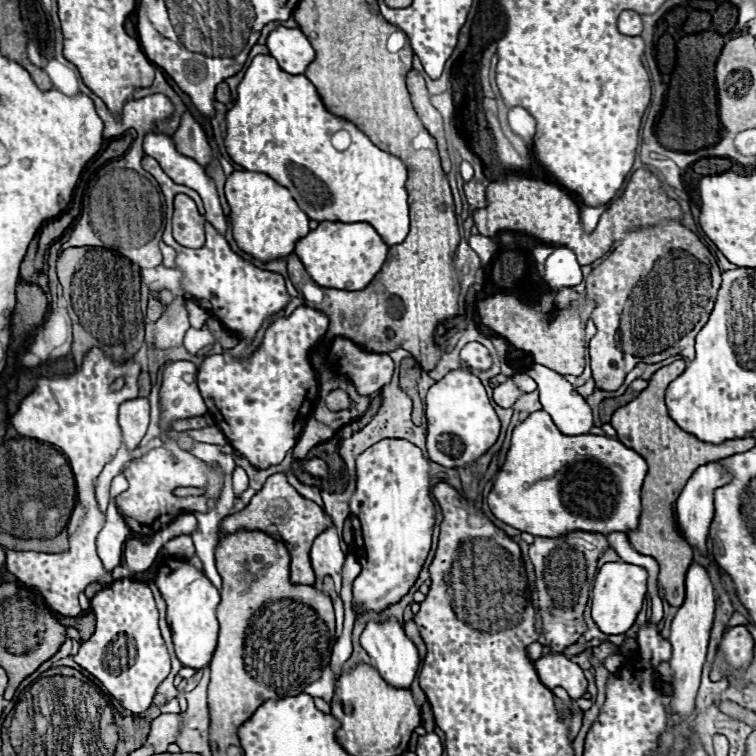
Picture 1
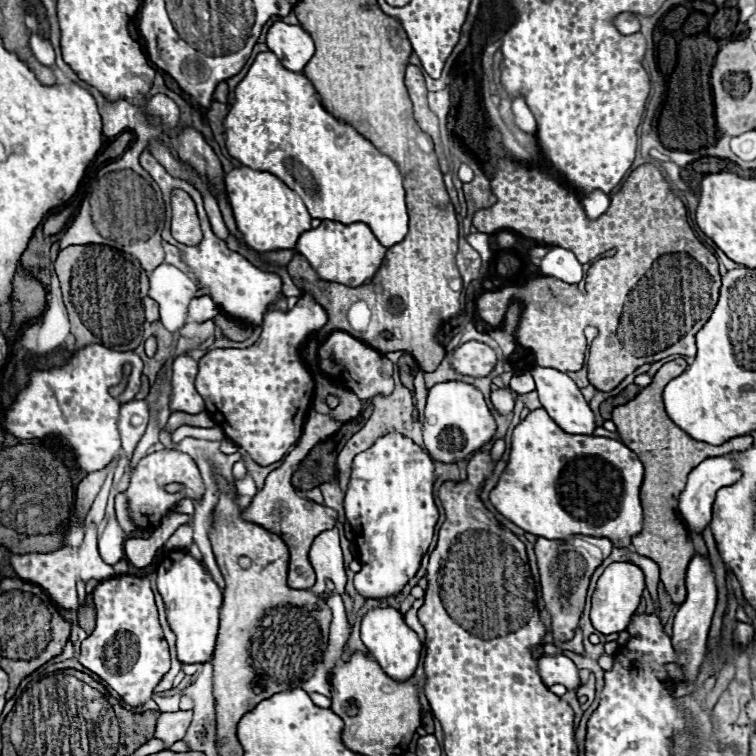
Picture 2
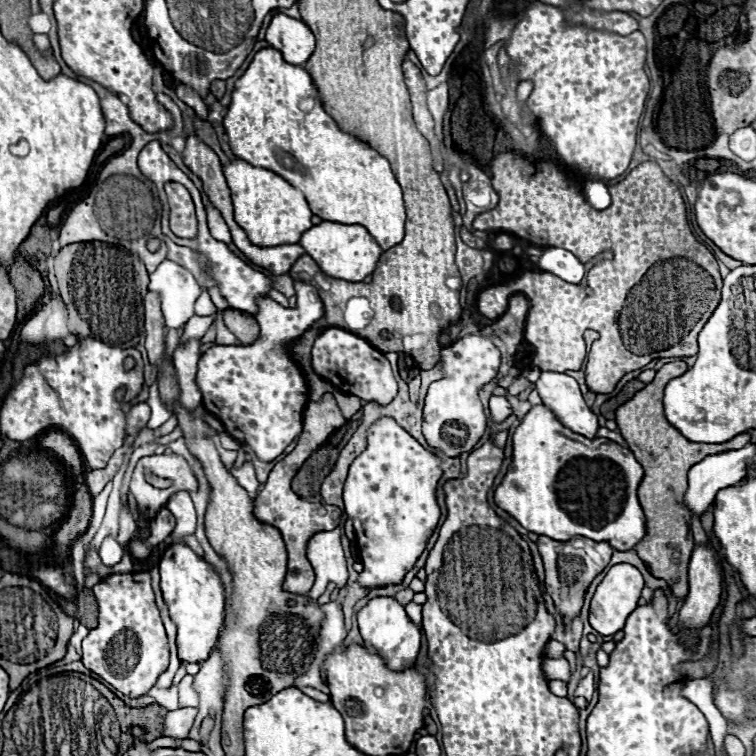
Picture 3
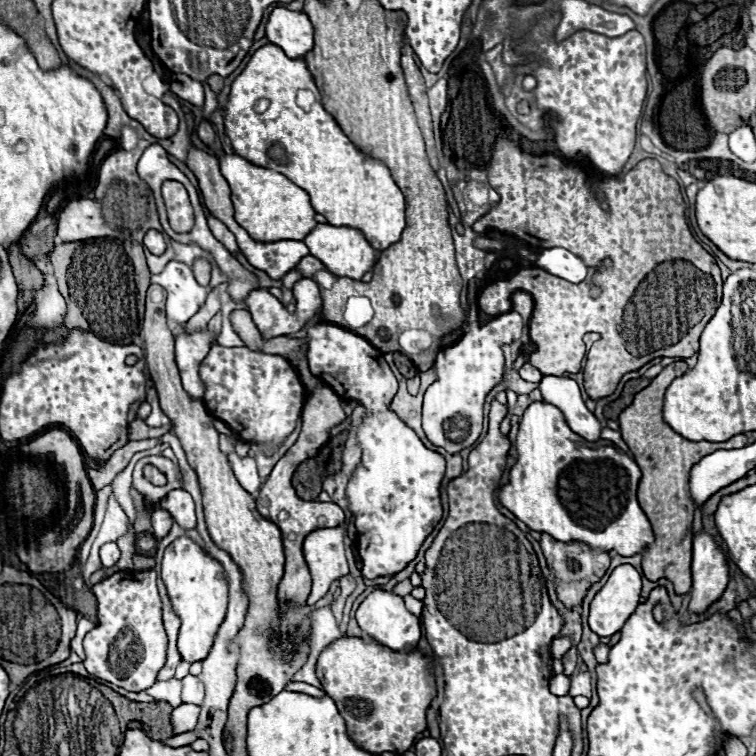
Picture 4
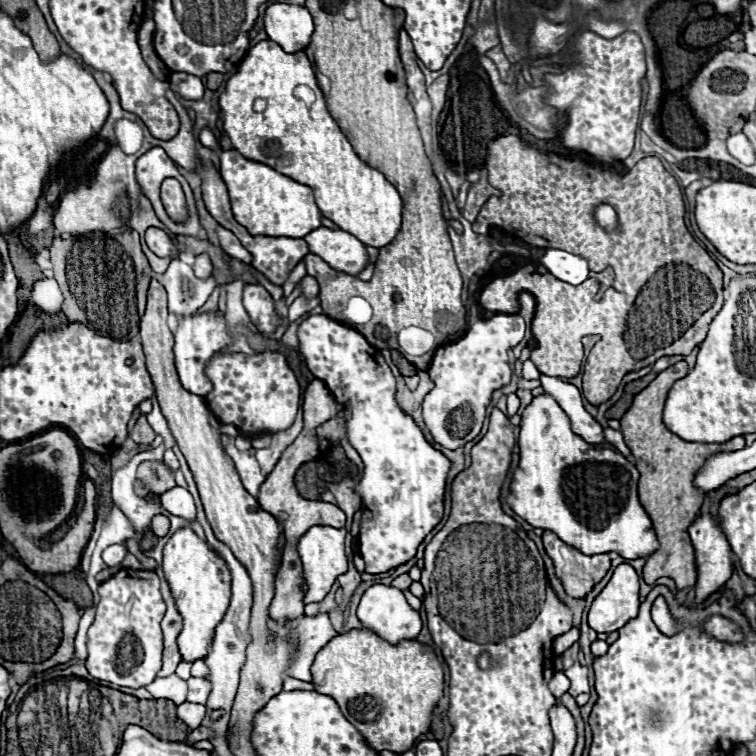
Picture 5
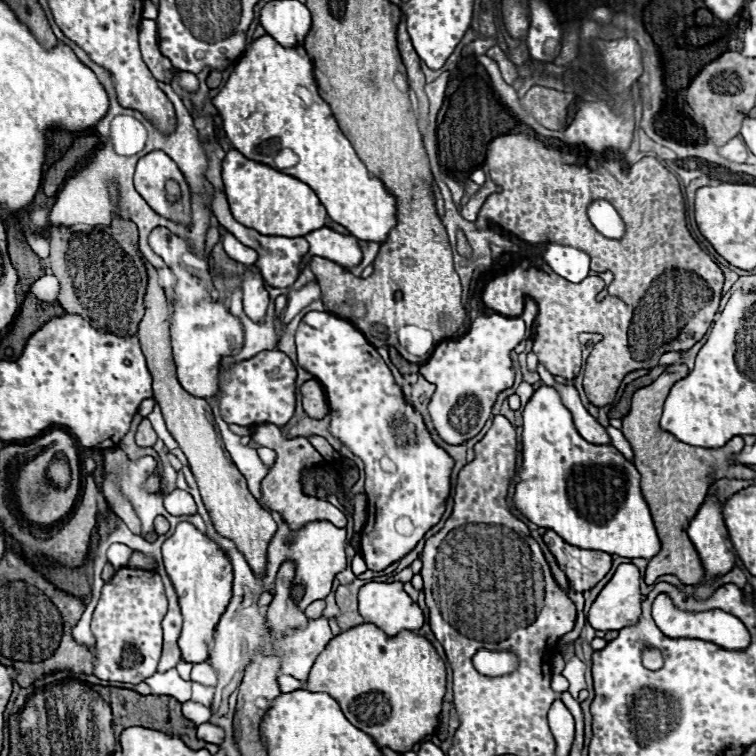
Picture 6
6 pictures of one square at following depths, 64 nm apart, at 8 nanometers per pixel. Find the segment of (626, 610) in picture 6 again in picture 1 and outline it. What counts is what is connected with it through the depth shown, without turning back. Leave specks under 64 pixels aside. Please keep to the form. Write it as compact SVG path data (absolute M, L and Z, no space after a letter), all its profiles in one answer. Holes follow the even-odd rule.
M608 562L600 568L592 590L592 620L604 634L624 634L632 628L646 596L646 570L628 562Z

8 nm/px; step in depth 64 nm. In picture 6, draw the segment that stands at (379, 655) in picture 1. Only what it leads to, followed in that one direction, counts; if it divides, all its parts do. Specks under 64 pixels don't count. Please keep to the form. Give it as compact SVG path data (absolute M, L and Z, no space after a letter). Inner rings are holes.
M366 582L358 592L360 614L380 626L388 636L402 630L420 630L424 614L404 592L402 582Z

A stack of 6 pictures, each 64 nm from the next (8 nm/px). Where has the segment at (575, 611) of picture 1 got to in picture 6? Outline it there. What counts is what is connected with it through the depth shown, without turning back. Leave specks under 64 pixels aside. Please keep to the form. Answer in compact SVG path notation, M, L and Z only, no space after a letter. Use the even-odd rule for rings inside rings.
M552 530L544 534L544 542L548 544L550 552L556 556L560 568L566 572L568 580L572 582L572 590L576 592L594 588L612 566L612 556L608 552L582 550L578 546L564 542Z

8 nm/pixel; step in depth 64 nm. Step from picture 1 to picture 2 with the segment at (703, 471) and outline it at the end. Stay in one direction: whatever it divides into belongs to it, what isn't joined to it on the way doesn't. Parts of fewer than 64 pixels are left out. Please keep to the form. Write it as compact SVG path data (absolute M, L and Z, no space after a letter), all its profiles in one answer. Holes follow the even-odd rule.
M736 452L732 454L724 454L724 456L714 456L714 458L706 458L704 462L700 462L696 468L692 468L692 472L688 474L688 484L684 488L684 492L680 494L680 514L688 526L688 530L696 530L702 532L706 528L706 524L712 518L712 502L716 498L716 492L724 486L730 486L734 482L738 482L742 478L742 472L736 464Z

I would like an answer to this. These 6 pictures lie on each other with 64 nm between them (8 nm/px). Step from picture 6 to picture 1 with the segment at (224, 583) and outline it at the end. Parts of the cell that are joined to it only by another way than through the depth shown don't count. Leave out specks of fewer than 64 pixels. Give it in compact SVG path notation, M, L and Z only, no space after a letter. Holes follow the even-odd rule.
M168 558L168 562L158 570L156 586L168 604L166 620L172 628L172 640L178 660L190 668L208 666L216 650L216 638L218 638L218 620L216 620L216 608L220 604L218 588L204 576L202 570L196 570L188 560L180 558Z

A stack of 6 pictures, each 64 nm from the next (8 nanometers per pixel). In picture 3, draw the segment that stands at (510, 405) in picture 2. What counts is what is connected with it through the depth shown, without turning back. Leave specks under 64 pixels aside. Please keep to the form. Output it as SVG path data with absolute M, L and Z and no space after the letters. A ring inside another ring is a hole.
M492 396L490 398L490 416L492 416L494 424L506 420L510 414L512 414L512 408L510 408L508 398L504 398L504 396Z

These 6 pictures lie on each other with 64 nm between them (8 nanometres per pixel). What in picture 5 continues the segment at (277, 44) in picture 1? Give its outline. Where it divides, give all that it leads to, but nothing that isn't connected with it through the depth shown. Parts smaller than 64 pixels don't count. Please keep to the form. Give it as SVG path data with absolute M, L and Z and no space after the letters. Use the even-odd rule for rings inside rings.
M272 4L264 12L264 28L270 40L286 52L304 50L314 32L312 16L298 4Z

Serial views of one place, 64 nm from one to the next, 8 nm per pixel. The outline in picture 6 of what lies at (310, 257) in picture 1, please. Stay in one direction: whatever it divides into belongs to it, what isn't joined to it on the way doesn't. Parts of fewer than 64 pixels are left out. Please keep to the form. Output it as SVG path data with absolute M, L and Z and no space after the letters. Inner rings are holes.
M318 228L304 238L310 242L310 256L328 258L344 268L352 268L362 260L362 250L354 236L344 236L330 228Z

